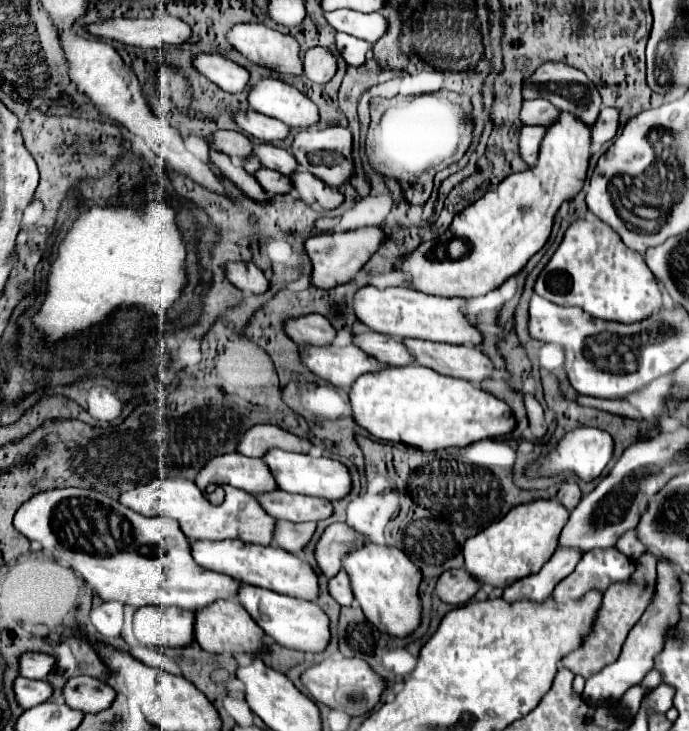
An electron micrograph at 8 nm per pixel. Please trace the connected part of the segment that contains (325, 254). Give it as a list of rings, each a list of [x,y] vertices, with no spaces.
[[[360,227],[346,233],[322,233],[306,241],[306,251],[312,259],[312,283],[320,289],[332,289],[348,283],[370,257],[386,243],[386,231],[382,227]]]

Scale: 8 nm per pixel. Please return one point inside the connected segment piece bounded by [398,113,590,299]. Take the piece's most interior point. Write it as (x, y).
(497, 235)

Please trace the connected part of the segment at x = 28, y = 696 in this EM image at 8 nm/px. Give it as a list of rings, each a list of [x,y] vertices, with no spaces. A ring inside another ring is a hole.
[[[18,677],[14,681],[14,691],[16,691],[18,703],[24,709],[30,709],[34,705],[40,705],[40,703],[48,701],[54,693],[54,687],[48,681],[32,681],[32,679]]]

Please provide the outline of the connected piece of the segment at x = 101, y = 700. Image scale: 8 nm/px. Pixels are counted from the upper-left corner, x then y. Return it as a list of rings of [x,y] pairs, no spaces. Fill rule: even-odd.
[[[72,677],[64,687],[66,705],[72,709],[80,709],[84,713],[100,713],[112,707],[116,699],[116,691],[100,679],[94,677]]]

